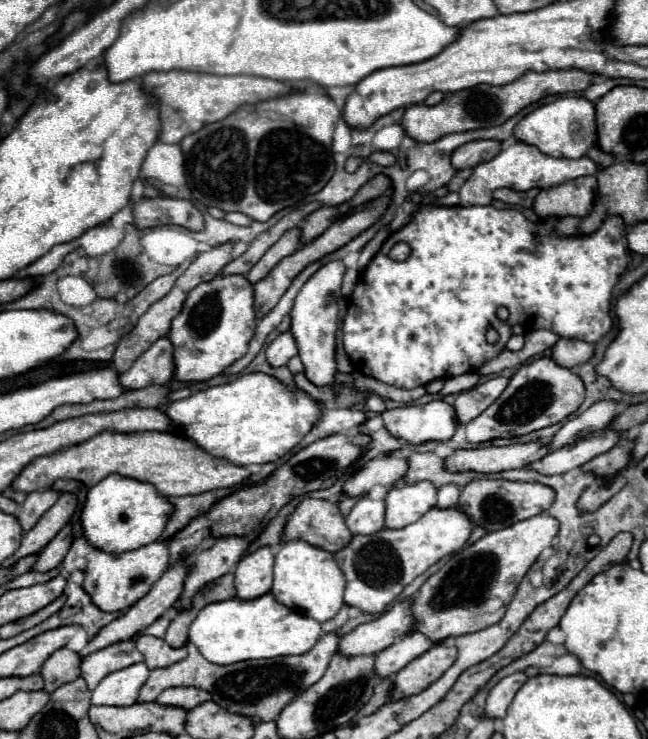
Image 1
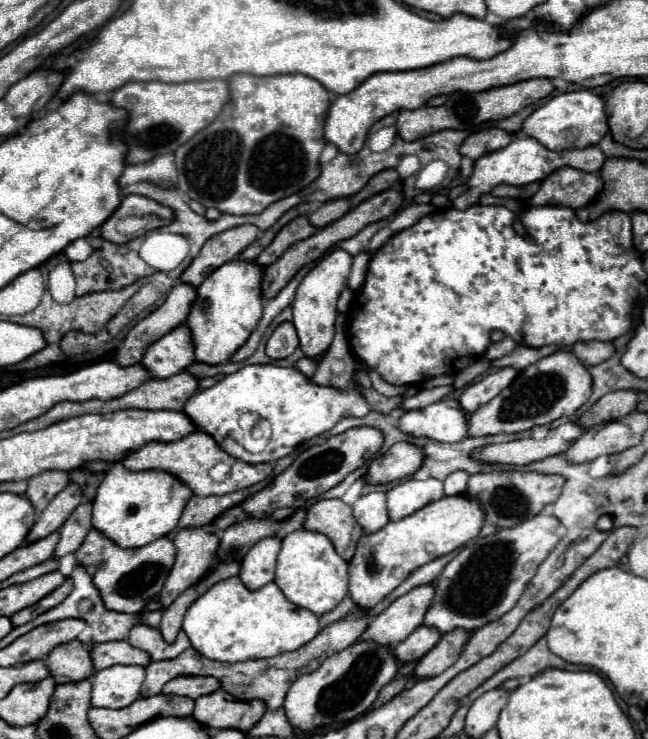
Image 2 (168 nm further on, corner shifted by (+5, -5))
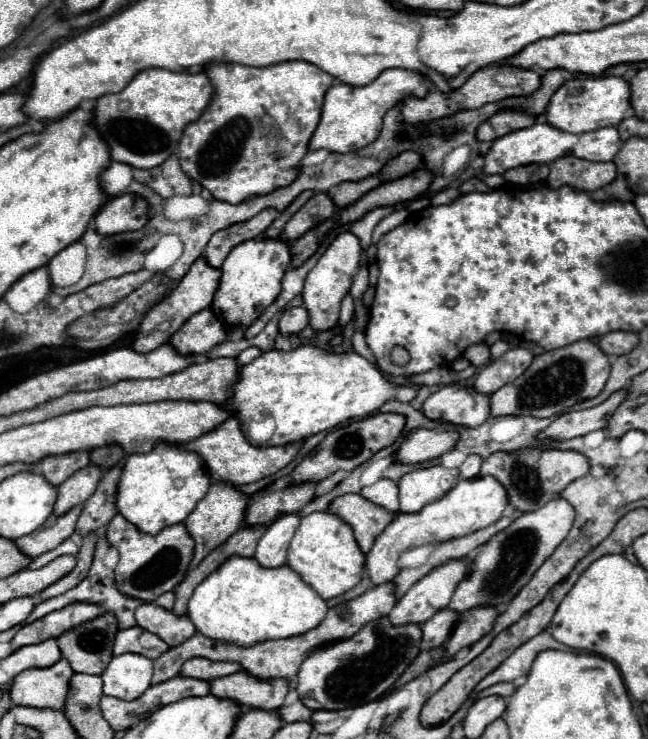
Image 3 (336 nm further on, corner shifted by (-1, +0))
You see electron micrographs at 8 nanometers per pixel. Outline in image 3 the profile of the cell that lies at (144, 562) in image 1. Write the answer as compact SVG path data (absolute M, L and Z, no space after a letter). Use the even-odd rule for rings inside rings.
M117 514L107 526L107 538L111 546L119 548L121 560L115 568L115 582L117 588L127 596L139 598L143 602L153 602L161 594L181 584L181 580L189 572L189 562L193 558L195 542L187 532L185 524L167 526L157 536L151 536L135 528L135 524L125 520L121 514Z

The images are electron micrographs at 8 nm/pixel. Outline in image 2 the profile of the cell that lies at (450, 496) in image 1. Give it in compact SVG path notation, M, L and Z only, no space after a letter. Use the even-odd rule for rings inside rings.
M455 471L455 473L451 473L451 475L443 481L445 495L463 495L463 493L465 493L467 479L469 479L469 475L467 475L465 471Z

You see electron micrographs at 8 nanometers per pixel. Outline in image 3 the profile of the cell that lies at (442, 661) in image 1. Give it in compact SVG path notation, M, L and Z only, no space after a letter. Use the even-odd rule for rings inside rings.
M483 606L483 608L471 608L461 614L449 642L447 642L447 652L455 656L461 648L467 648L475 644L481 636L489 634L493 628L493 622L497 618L497 608L495 606Z

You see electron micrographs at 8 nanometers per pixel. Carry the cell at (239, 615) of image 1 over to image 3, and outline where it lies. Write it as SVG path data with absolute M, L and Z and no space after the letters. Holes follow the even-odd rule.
M229 556L195 588L187 616L207 638L253 646L265 640L305 634L321 624L327 610L327 602L287 564L263 568L255 558Z

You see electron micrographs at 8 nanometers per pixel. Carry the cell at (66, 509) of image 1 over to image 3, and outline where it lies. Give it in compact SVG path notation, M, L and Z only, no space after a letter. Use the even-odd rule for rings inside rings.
M89 464L87 468L81 468L73 476L69 476L59 486L59 496L55 502L55 516L69 512L77 504L83 504L95 492L101 474L103 470L97 464Z

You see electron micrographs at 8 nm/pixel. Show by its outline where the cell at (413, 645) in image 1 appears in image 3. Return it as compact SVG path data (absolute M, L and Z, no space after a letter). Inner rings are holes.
M443 608L433 618L429 618L425 624L421 624L423 648L437 648L437 646L445 644L453 632L457 618L459 618L459 614L455 610Z

